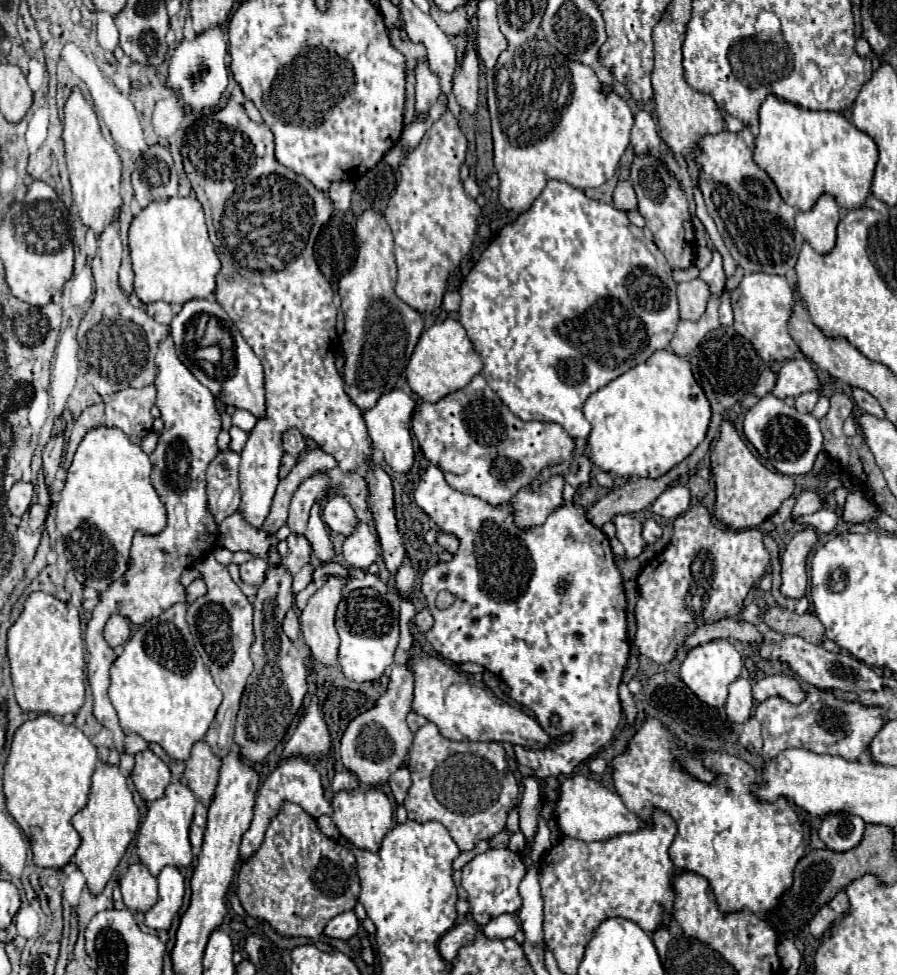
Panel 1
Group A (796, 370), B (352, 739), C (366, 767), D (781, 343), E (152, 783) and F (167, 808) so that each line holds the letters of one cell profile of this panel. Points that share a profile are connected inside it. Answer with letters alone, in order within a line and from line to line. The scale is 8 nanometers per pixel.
A
B C
D
E
F

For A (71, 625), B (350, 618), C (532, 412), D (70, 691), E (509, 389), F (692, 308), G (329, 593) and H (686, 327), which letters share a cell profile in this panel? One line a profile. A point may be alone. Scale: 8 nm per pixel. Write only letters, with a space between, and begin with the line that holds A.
A D
B
C E
F
G
H

